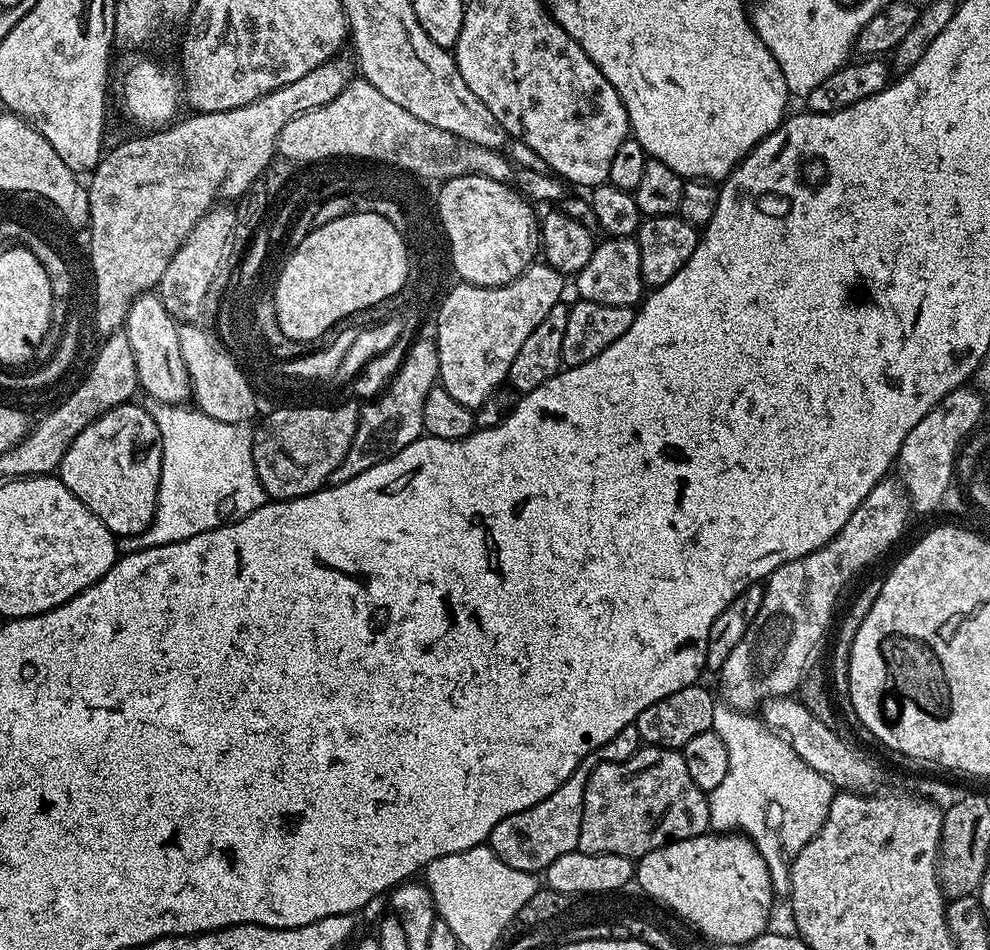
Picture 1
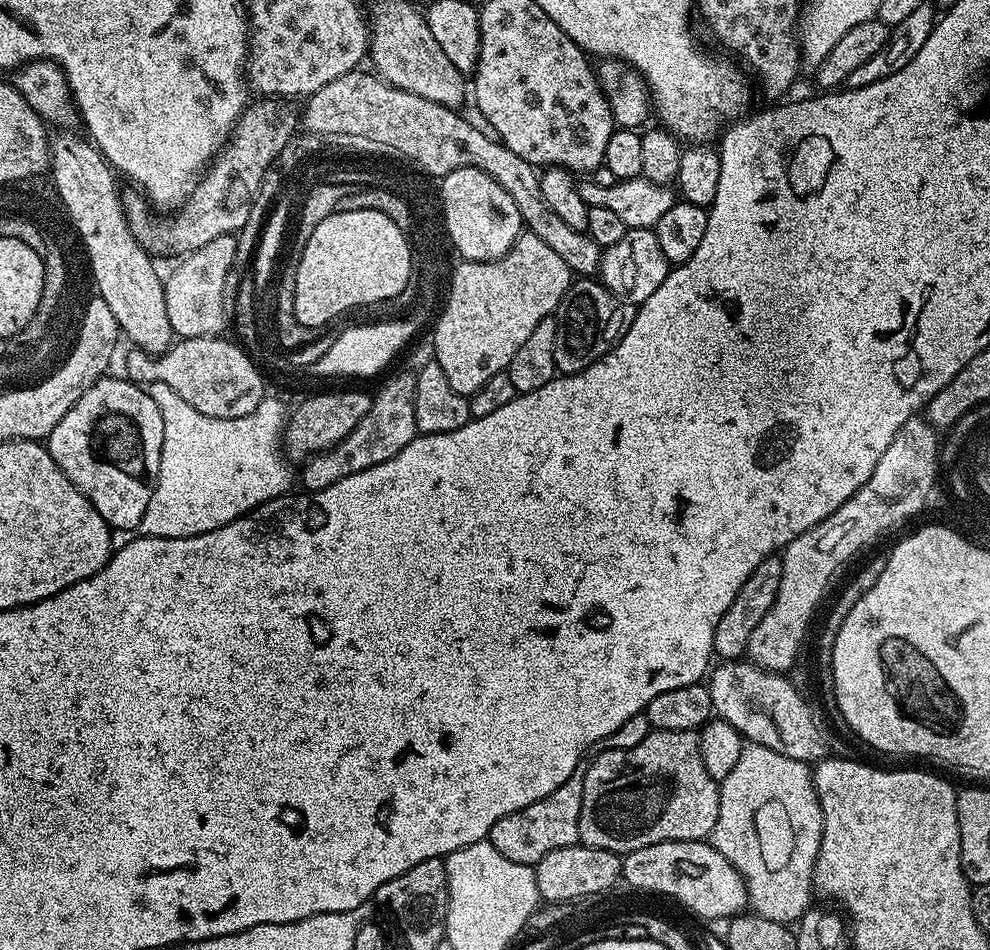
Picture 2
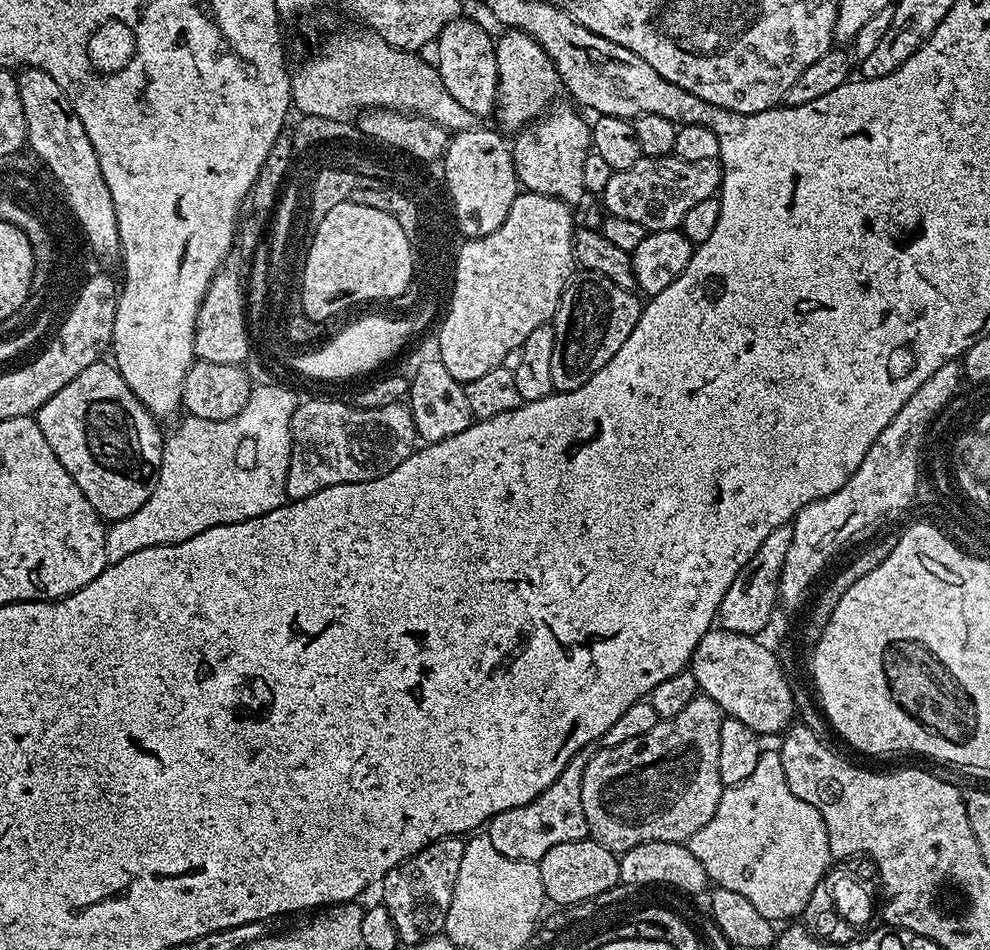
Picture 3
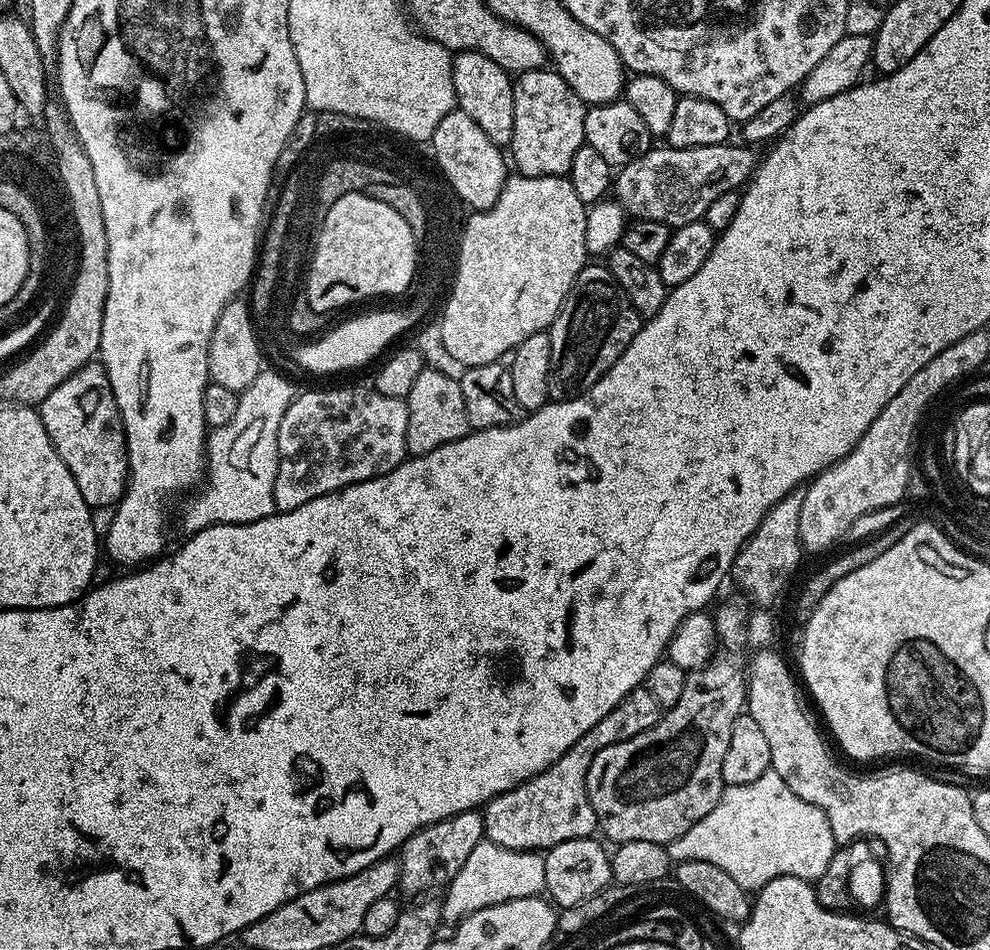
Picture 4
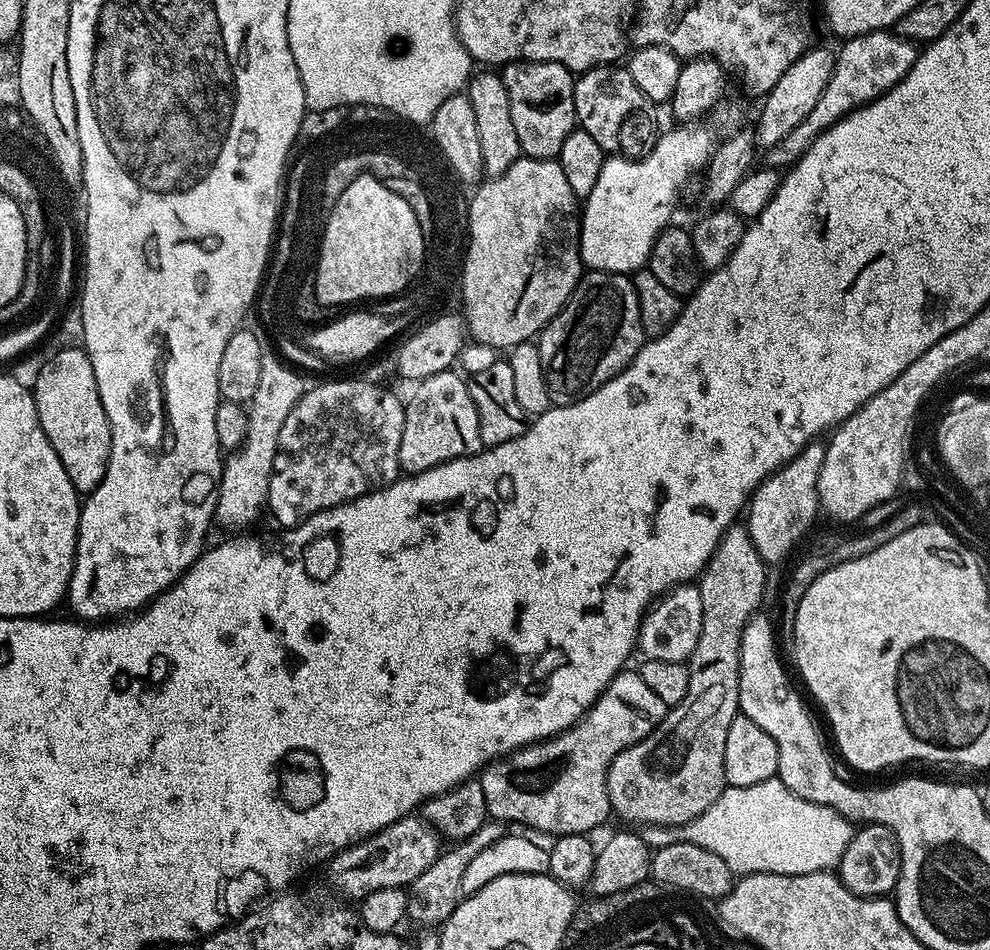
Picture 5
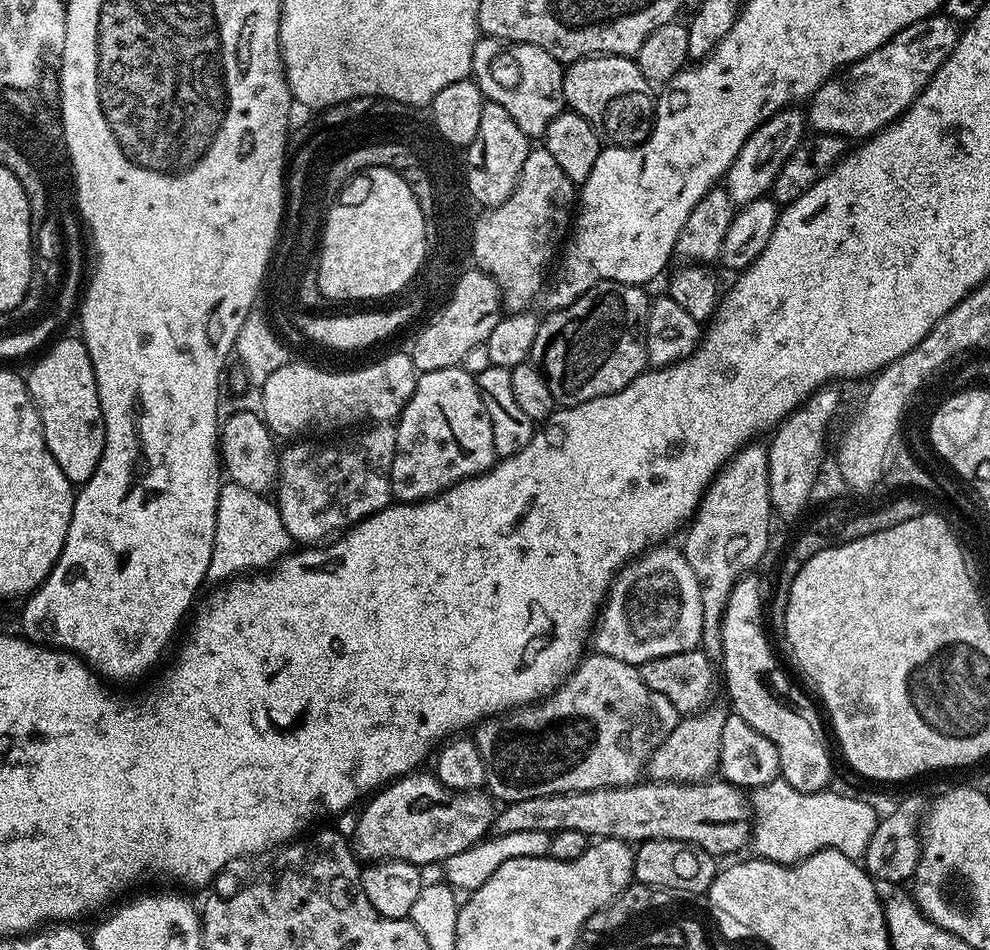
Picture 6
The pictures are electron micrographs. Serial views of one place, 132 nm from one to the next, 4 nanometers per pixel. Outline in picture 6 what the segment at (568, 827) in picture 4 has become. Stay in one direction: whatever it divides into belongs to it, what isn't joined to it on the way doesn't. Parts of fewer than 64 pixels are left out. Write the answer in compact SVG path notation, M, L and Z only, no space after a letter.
M588 654L568 679L544 699L481 720L474 729L474 739L482 754L487 791L497 801L513 804L526 798L599 788L626 788L637 783L647 769L653 750L671 734L677 719L673 704L662 698L658 690L650 690L650 686L642 682L637 665L618 658Z

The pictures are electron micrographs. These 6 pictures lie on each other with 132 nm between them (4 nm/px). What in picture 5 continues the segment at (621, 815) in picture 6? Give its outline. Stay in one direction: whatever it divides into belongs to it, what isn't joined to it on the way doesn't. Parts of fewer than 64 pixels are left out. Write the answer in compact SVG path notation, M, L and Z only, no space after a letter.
M489 818L482 826L478 826L478 830L474 830L474 834L470 834L470 838L453 843L449 852L448 849L441 851L439 858L426 870L422 870L419 878L407 889L410 920L416 924L428 924L424 926L443 925L461 902L462 873L466 871L466 866L470 866L470 861L476 855L482 854L482 850L488 849L489 846L494 846L494 842L498 842L498 838L505 834L505 825L499 820Z

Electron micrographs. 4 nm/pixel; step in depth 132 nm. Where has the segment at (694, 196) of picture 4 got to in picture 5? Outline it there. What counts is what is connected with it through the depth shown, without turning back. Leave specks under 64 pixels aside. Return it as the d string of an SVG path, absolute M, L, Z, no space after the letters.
M881 30L879 32L867 32L861 36L849 36L843 41L844 44L835 53L836 66L830 76L830 82L826 84L826 90L822 90L822 98L818 98L814 110L782 138L773 148L767 149L762 156L762 164L765 168L779 168L787 170L793 164L798 163L802 154L810 150L814 138L822 134L834 122L838 122L843 116L849 116L854 110L882 98L914 66L918 55L918 48L911 40L901 36L892 30Z

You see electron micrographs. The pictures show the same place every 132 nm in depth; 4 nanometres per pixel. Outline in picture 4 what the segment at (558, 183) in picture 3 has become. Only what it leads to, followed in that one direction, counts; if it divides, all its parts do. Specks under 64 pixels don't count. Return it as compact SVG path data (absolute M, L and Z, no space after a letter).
M555 70L521 72L514 80L514 138L510 145L510 160L521 176L567 176L574 154L585 144L584 114L586 105Z

